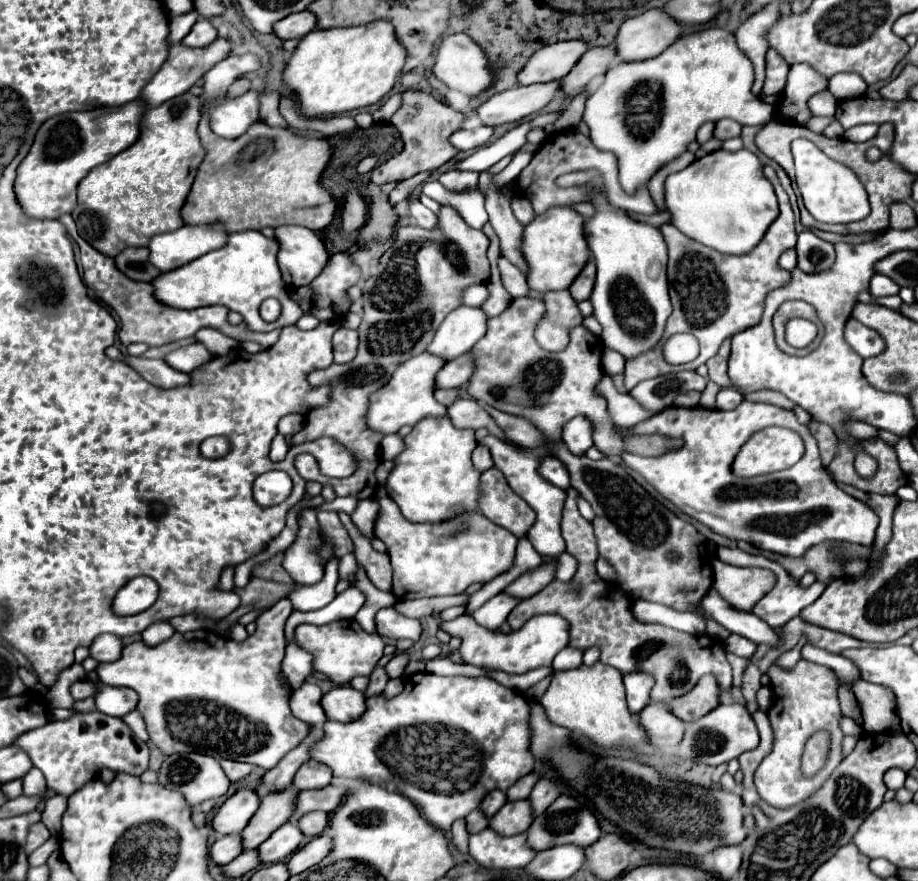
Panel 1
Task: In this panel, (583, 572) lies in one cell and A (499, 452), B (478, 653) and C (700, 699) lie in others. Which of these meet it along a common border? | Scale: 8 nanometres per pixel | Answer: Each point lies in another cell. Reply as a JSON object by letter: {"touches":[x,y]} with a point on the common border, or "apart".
{"A":{"touches":[561,521]},"B":{"touches":[548,613]},"C":{"touches":[695,686]}}

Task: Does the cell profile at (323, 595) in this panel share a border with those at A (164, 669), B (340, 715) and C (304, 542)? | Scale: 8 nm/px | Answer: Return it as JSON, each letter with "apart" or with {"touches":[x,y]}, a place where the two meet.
{"A":{"touches":[290,602]},"B":"apart","C":{"touches":[318,581]}}

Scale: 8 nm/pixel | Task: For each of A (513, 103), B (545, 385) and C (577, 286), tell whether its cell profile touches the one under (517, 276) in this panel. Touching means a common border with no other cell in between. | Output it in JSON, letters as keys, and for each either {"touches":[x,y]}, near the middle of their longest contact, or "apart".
{"A":"apart","B":{"touches":[519,297]},"C":"apart"}

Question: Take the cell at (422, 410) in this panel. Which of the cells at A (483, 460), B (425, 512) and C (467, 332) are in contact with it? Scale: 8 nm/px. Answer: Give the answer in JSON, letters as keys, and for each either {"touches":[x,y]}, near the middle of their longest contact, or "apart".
{"A":"apart","B":{"touches":[429,415]},"C":{"touches":[435,355]}}

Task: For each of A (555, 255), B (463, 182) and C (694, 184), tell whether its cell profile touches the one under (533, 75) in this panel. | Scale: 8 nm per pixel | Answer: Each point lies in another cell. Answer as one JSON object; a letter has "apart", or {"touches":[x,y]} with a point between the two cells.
{"A":"apart","B":"apart","C":"apart"}

